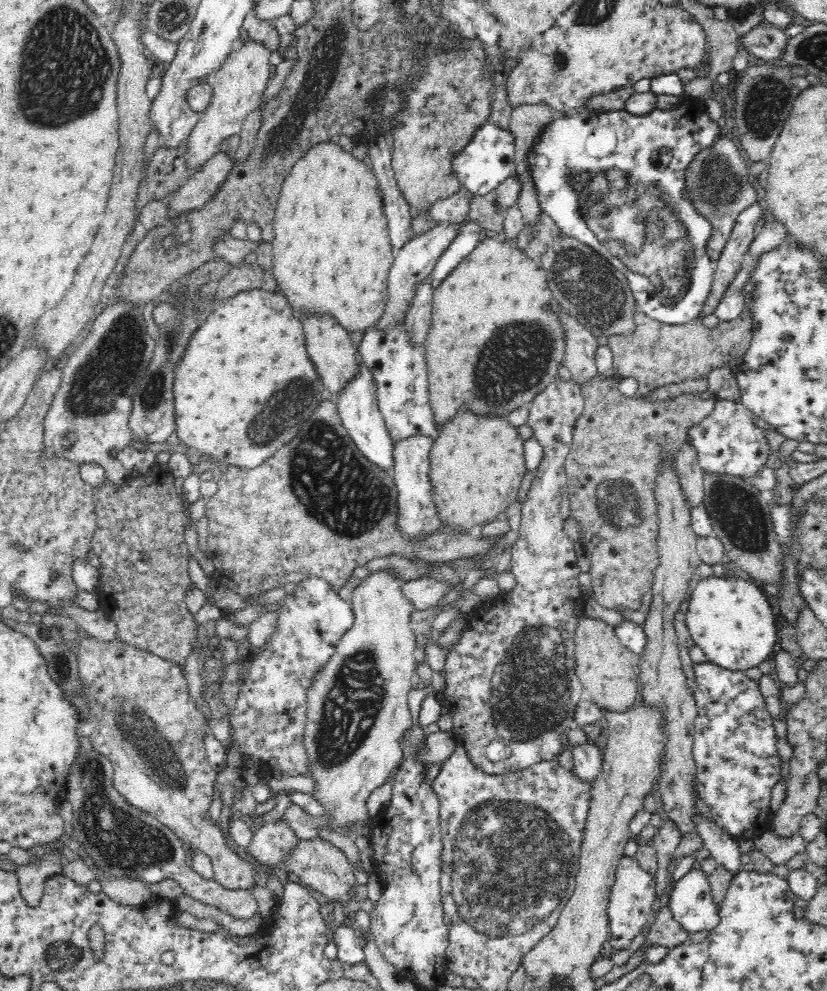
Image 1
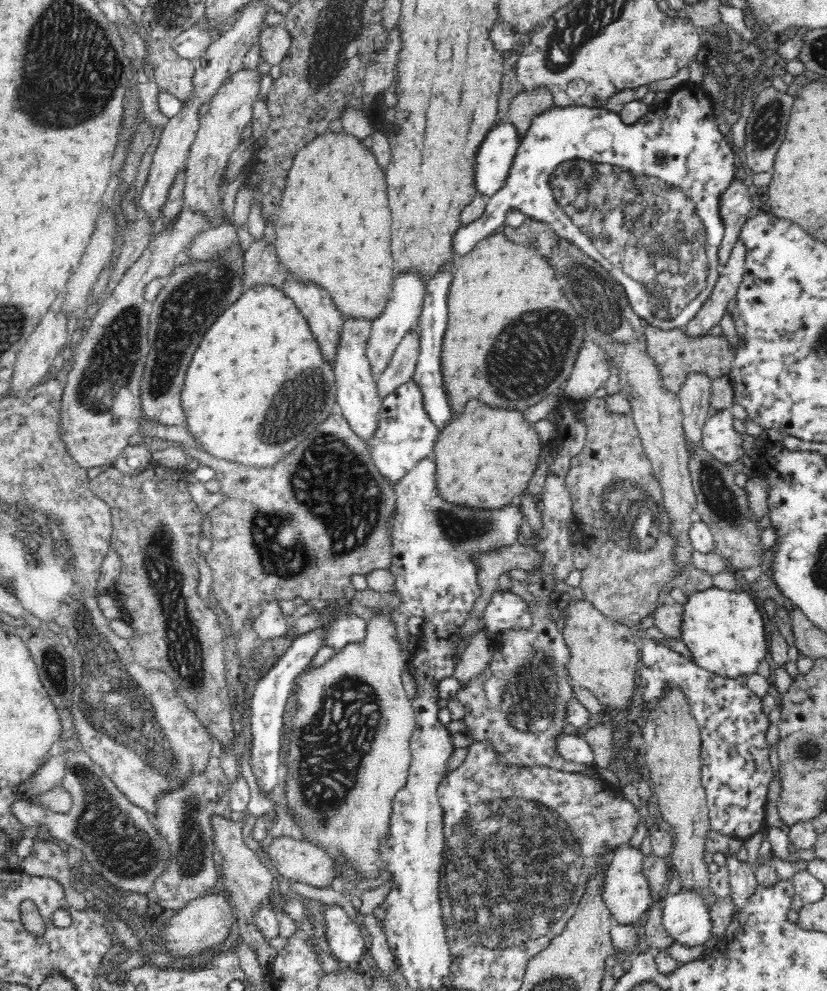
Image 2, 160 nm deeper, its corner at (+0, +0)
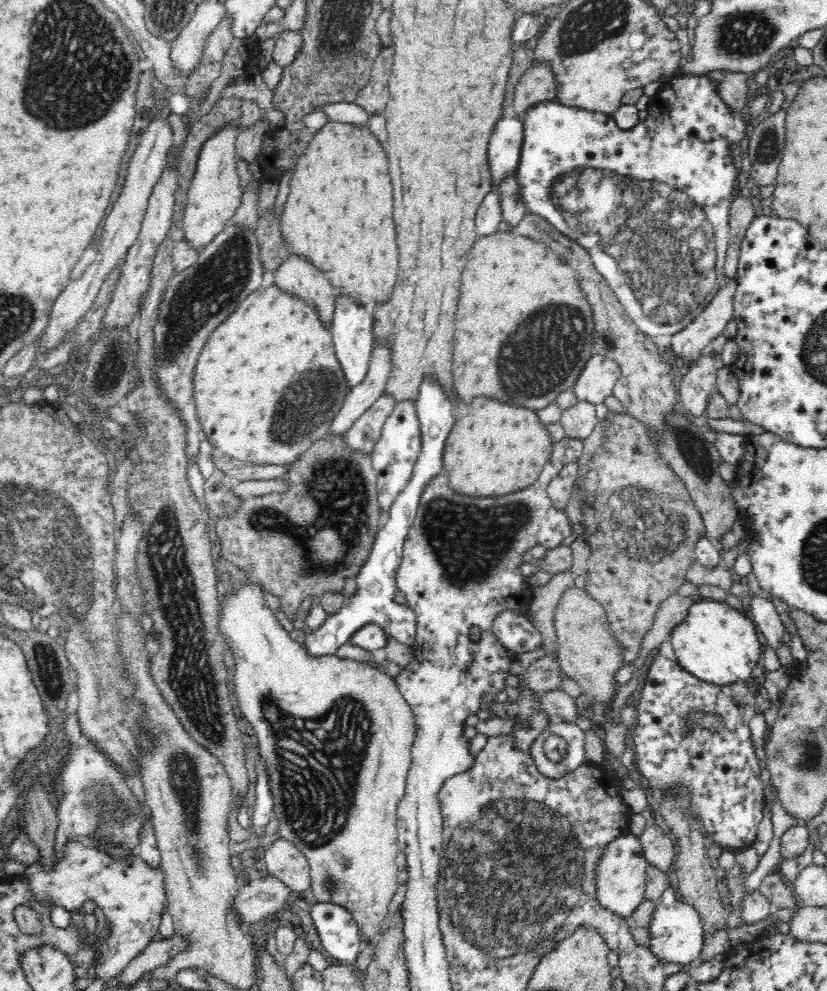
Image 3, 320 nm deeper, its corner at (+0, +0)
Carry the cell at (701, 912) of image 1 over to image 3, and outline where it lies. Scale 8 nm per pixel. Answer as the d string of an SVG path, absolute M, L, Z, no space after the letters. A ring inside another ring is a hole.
M672 884L663 892L658 902L656 913L650 924L650 947L652 951L665 961L674 963L689 963L697 959L704 946L704 927L700 914L692 904L687 901L678 900Z

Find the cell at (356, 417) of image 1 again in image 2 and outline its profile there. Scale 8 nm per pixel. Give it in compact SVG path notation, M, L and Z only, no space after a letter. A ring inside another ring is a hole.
M345 319L342 334L340 334L337 360L333 366L336 383L335 402L340 405L343 417L350 430L366 442L369 448L370 441L379 430L383 402L367 354L367 340L369 339L371 326L372 322L368 320Z

